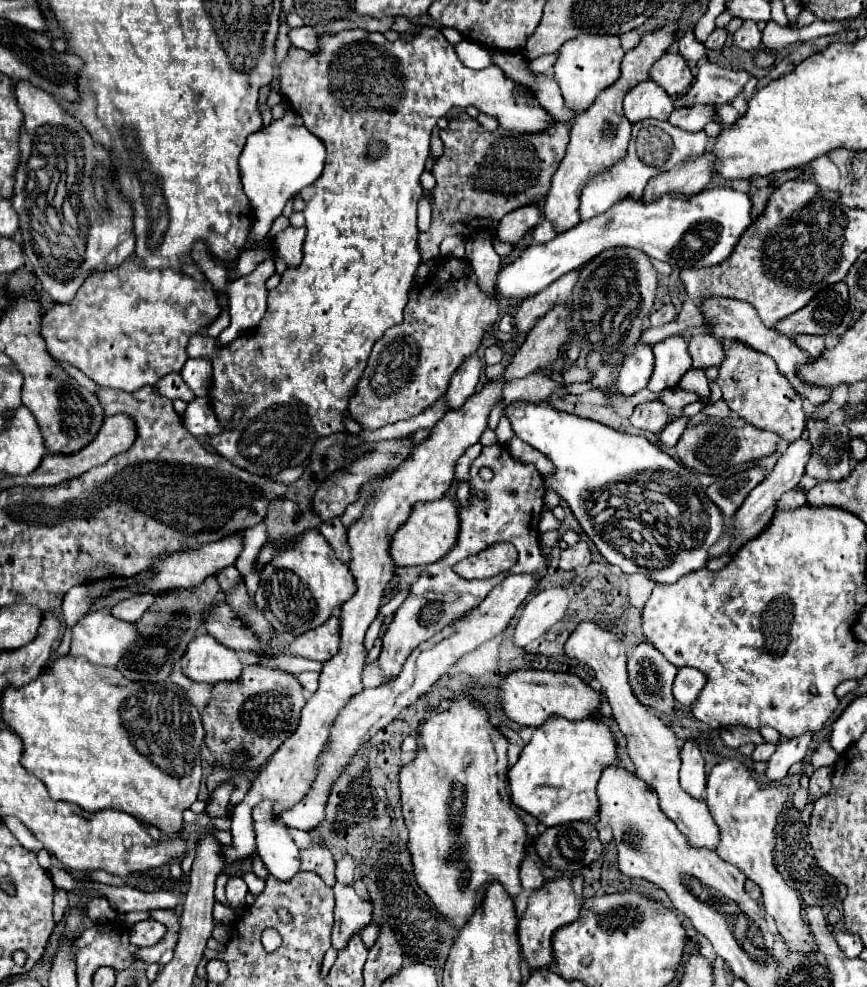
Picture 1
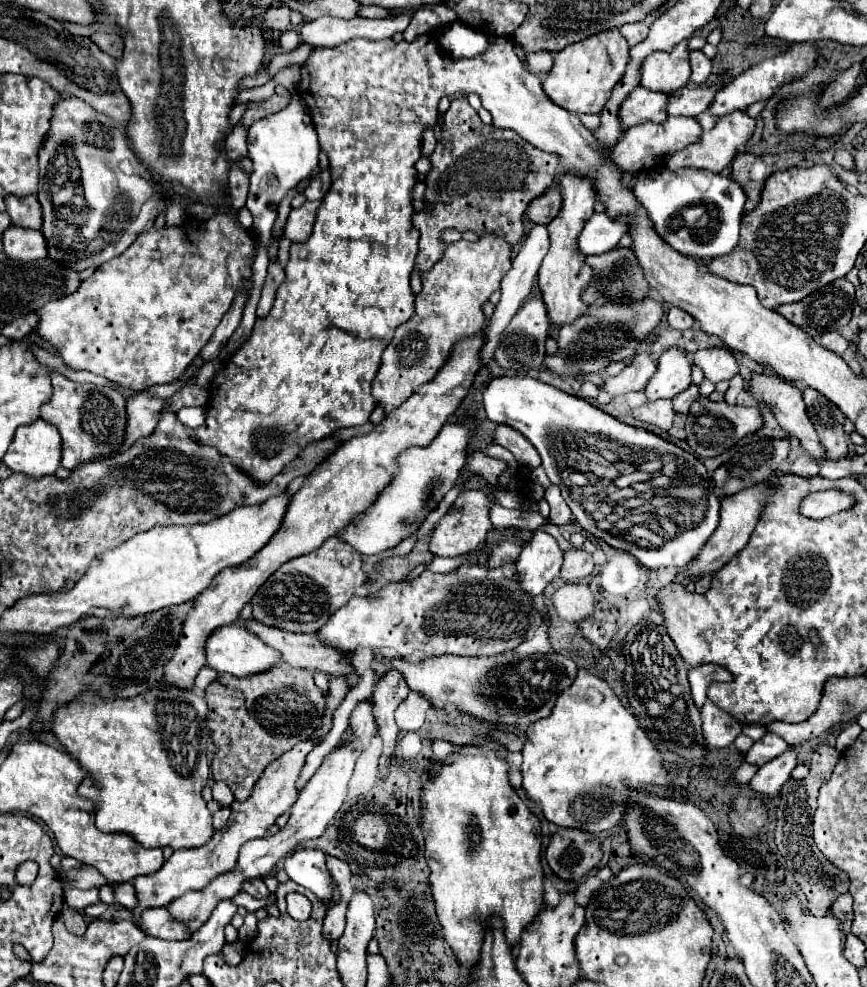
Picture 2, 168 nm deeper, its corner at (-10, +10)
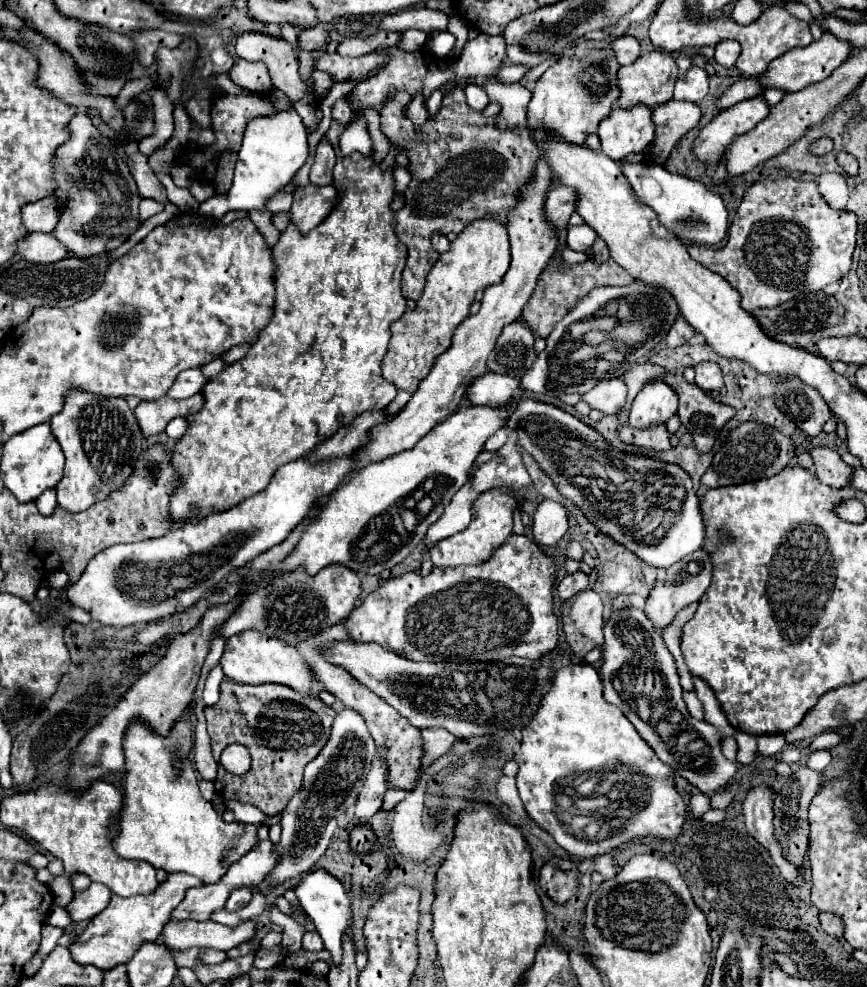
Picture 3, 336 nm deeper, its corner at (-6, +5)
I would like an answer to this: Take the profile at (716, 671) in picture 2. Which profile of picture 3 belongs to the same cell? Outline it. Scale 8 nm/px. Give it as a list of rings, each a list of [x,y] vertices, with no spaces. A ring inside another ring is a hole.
[[[684,692],[684,702],[686,702],[686,708],[688,708],[688,712],[690,712],[692,718],[704,720],[704,708],[702,708],[696,692]]]

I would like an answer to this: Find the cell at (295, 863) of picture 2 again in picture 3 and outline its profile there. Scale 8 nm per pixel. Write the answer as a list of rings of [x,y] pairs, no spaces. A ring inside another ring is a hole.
[[[316,870],[316,872],[304,874],[300,886],[296,886],[294,892],[296,892],[302,908],[306,910],[306,914],[316,924],[316,930],[318,930],[322,942],[324,942],[324,948],[332,956],[332,964],[340,966],[340,962],[342,962],[342,940],[344,940],[344,934],[350,928],[350,918],[352,918],[350,898],[348,898],[346,890],[342,888],[342,884],[334,876],[330,876],[324,870]]]

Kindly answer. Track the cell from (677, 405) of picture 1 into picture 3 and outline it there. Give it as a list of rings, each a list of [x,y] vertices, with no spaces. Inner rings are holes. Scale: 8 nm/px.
[[[698,364],[694,370],[696,370],[694,384],[700,390],[710,392],[710,390],[720,390],[724,386],[724,380],[720,376],[720,368],[716,368],[716,364]]]

